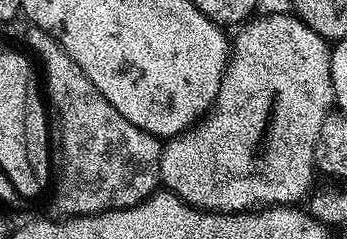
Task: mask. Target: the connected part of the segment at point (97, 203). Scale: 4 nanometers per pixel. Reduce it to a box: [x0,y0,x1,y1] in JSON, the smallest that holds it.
[26,26,162,216]

